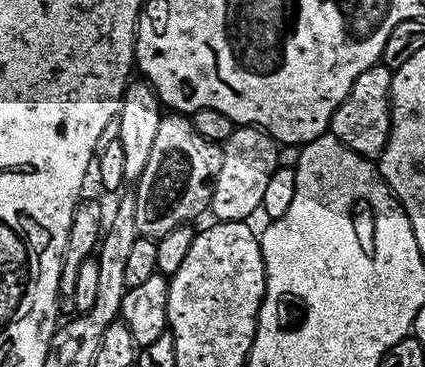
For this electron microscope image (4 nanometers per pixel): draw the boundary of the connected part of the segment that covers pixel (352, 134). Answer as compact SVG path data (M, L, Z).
M380 62L363 70L363 74L359 74L359 78L351 82L351 90L347 98L343 98L343 102L337 107L329 123L329 132L335 139L367 160L376 161L380 157L389 141L389 132L393 128L389 102L393 73L394 69Z

